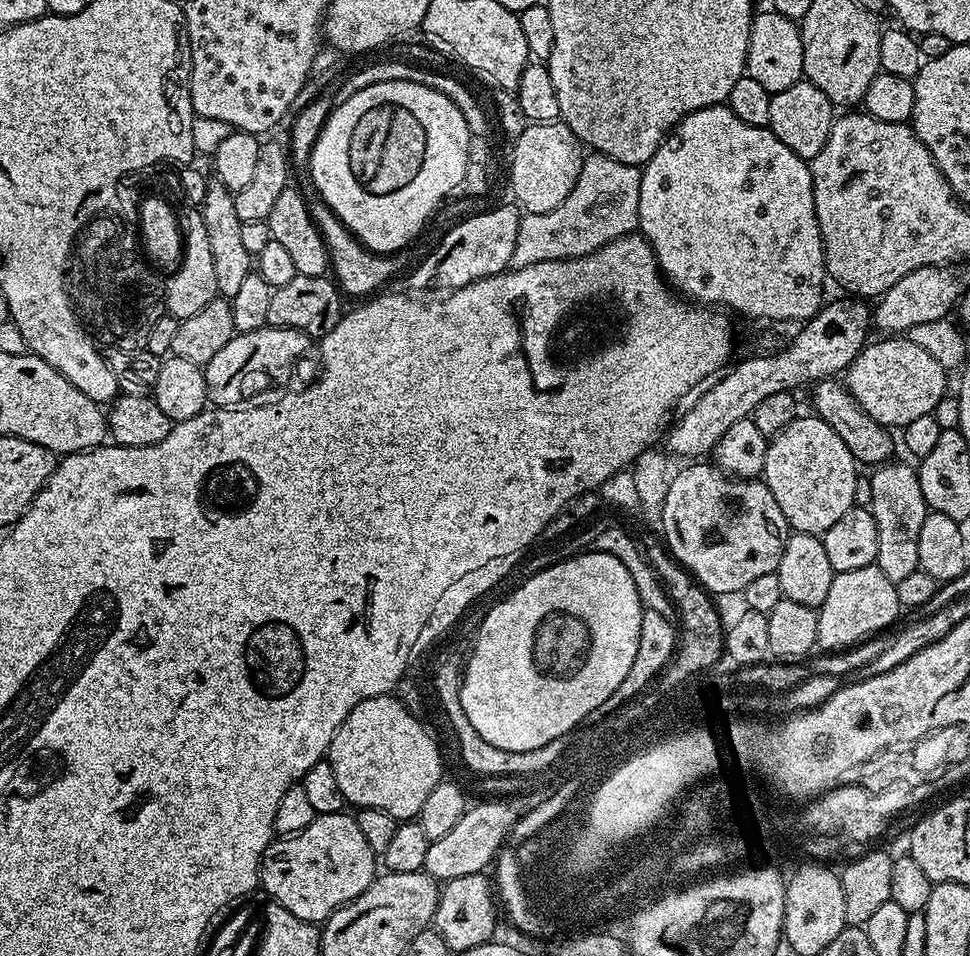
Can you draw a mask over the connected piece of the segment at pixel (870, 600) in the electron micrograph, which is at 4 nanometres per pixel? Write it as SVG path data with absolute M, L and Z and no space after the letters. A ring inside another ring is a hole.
M875 564L862 566L862 570L846 570L837 572L830 582L830 590L826 594L826 602L822 602L817 611L818 638L817 645L829 653L837 653L891 629L896 615L902 609L898 602L896 583Z

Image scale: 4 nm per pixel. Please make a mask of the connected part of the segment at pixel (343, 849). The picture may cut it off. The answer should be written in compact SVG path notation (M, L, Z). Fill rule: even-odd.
M347 811L335 812L334 814L326 814L325 816L316 816L308 826L300 833L294 833L292 836L273 839L272 843L264 852L263 858L260 860L260 883L261 889L265 888L269 892L271 899L277 904L281 904L286 910L290 910L290 914L294 914L294 918L302 918L306 922L319 925L321 922L331 916L335 908L341 908L343 904L349 904L354 898L358 898L358 894L362 894L362 890L366 890L366 886L370 886L372 881L378 875L378 853L370 850L370 846L366 842L366 837L362 835L362 830L358 830L358 822L355 815L349 814Z

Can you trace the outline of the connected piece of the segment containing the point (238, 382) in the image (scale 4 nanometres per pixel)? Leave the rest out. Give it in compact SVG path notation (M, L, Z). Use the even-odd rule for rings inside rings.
M265 326L249 332L237 332L230 338L230 342L226 342L226 346L222 346L222 350L218 350L218 354L214 354L214 358L210 358L208 364L203 365L209 401L216 406L240 406L251 401L248 400L251 396L256 396L259 392L282 383L291 374L292 367L299 362L300 355L307 350L308 344L310 344L310 337L305 332L289 328Z

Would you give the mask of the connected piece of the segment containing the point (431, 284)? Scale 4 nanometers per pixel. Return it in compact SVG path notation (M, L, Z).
M515 207L512 208L492 208L489 212L480 213L477 211L475 214L469 214L458 226L447 229L443 233L445 236L437 242L436 249L413 270L412 277L408 280L409 286L412 288L444 288L440 290L451 290L466 286L472 280L496 276L505 271L512 261L514 242L518 242L518 226L521 217L521 213Z

